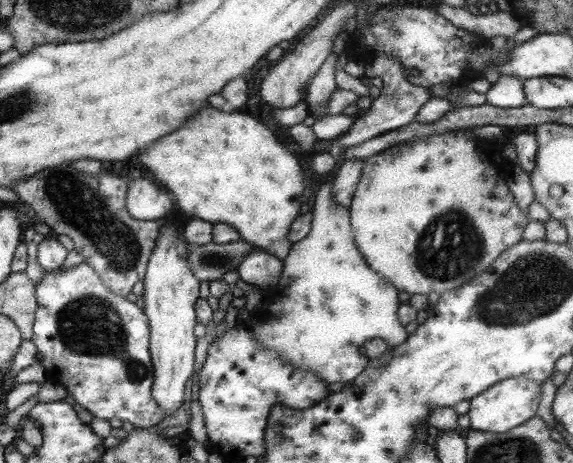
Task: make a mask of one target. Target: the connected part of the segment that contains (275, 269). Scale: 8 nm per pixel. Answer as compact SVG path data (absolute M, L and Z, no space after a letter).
M261 250L249 253L249 257L243 259L236 272L239 280L257 286L257 289L269 291L277 285L281 269L281 260Z

